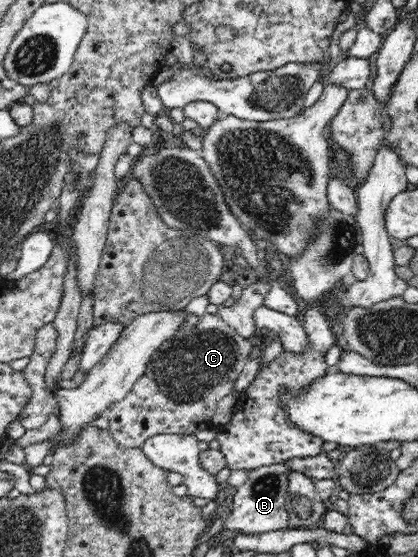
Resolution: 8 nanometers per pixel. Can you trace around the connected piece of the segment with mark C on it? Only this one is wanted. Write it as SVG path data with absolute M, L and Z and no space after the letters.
M205 313L200 316L197 325L182 326L153 355L146 372L135 382L128 396L106 413L111 435L124 448L140 448L150 436L162 433L195 435L199 431L213 428L211 421L217 410L216 403L233 391L236 379L250 360L251 349L250 341L238 335L217 314Z

